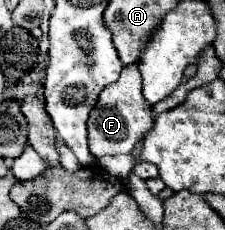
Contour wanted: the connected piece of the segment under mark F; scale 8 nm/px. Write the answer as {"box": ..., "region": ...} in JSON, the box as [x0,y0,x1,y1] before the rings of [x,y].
{"box":[88,65,154,159],"region":[[[128,65],[122,69],[118,81],[106,85],[102,89],[96,107],[90,111],[88,119],[88,145],[90,153],[100,159],[104,155],[120,155],[130,153],[134,145],[152,129],[154,117],[152,107],[142,95],[142,77],[136,65]]]}

